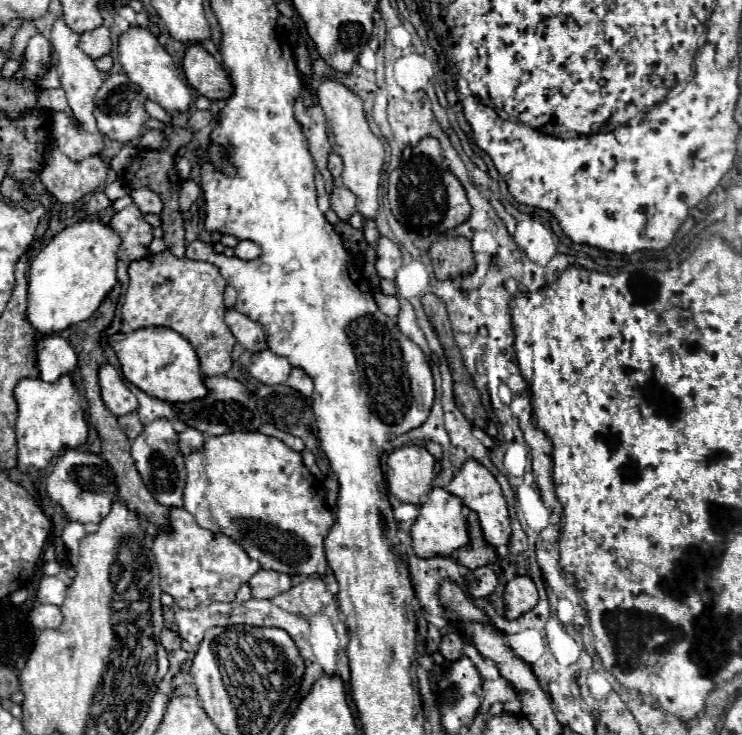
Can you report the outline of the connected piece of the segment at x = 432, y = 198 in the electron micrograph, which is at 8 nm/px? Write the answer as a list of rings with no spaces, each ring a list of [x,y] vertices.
[[[426,137],[412,149],[410,161],[396,167],[388,177],[388,199],[394,217],[408,231],[428,237],[444,235],[446,231],[462,225],[470,217],[470,203],[460,181],[442,169],[442,147],[434,137]]]

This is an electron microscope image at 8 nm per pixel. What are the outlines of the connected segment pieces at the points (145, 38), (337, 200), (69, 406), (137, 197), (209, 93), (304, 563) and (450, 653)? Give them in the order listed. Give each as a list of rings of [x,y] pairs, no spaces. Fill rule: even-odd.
[[[128,27],[118,37],[118,61],[132,83],[136,83],[142,93],[156,101],[162,109],[174,113],[190,107],[190,87],[182,75],[182,71],[174,65],[170,53],[158,43],[158,39],[142,27]]]
[[[334,185],[332,193],[330,193],[330,209],[334,213],[338,213],[338,217],[342,221],[346,221],[352,215],[354,207],[356,207],[354,193],[350,189],[346,189],[344,185]]]
[[[60,377],[56,385],[42,379],[22,379],[14,389],[14,397],[18,403],[18,469],[22,473],[36,473],[44,469],[62,449],[74,449],[86,443],[88,425],[84,421],[82,397],[78,395],[70,377]]]
[[[140,187],[140,189],[132,189],[130,191],[130,197],[134,199],[136,207],[142,211],[142,213],[160,213],[162,211],[162,201],[160,197],[150,191],[148,187]]]
[[[192,45],[184,55],[184,75],[188,83],[204,97],[220,101],[232,95],[232,81],[224,67],[202,47]]]
[[[226,433],[208,437],[204,447],[186,455],[184,509],[196,523],[212,533],[222,533],[236,541],[262,569],[288,575],[324,575],[328,569],[324,539],[334,525],[332,511],[324,505],[322,483],[308,471],[302,455],[276,437],[262,433]]]
[[[450,631],[448,635],[444,635],[438,649],[440,649],[440,653],[442,653],[448,661],[460,659],[460,651],[462,651],[462,637],[460,637],[460,633],[458,633],[458,631]]]

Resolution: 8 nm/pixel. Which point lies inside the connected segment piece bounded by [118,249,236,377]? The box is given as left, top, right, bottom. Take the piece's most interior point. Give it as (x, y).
(185, 295)

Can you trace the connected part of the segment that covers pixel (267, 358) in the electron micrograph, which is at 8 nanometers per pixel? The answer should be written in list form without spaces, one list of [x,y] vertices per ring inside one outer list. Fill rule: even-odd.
[[[264,349],[264,351],[252,355],[248,373],[264,385],[278,385],[288,379],[290,369],[292,367],[288,365],[288,361],[284,357],[276,357],[272,351]]]

